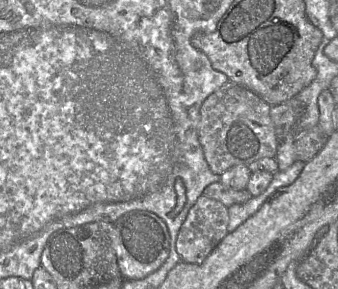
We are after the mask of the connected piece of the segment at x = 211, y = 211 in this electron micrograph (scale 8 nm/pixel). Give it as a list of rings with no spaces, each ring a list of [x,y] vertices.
[[[201,195],[188,212],[176,240],[181,261],[201,264],[228,233],[228,208]]]

